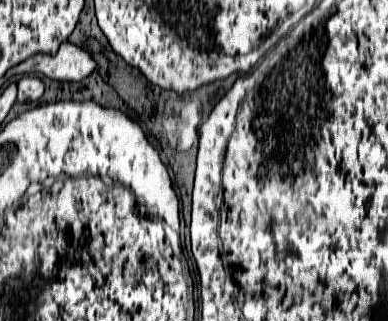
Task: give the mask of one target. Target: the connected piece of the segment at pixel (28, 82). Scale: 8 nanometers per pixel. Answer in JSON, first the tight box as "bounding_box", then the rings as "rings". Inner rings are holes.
{"bounding_box":[19,76,45,102],"rings":[[[25,76],[23,80],[19,80],[19,102],[31,102],[31,100],[39,100],[45,92],[45,84],[41,78],[37,76]]]}

